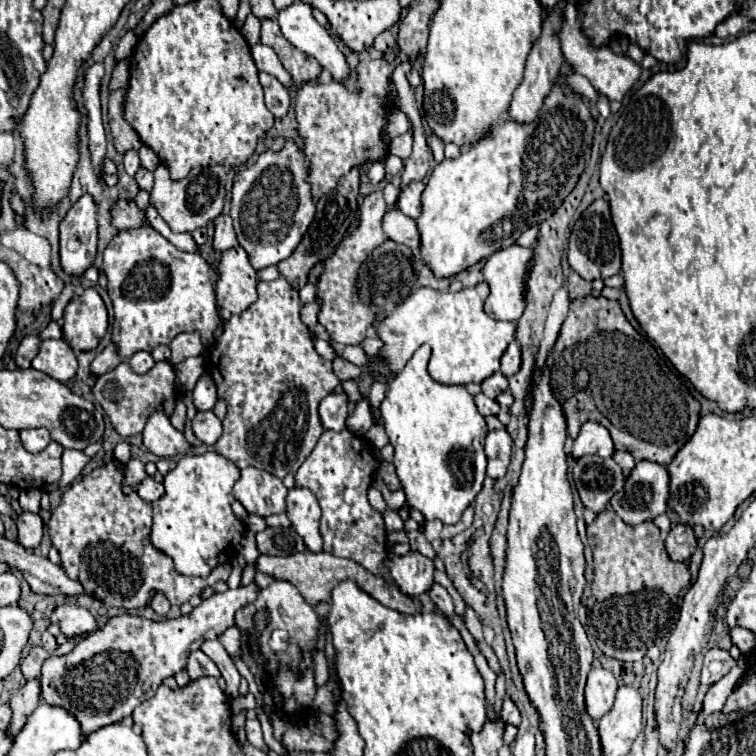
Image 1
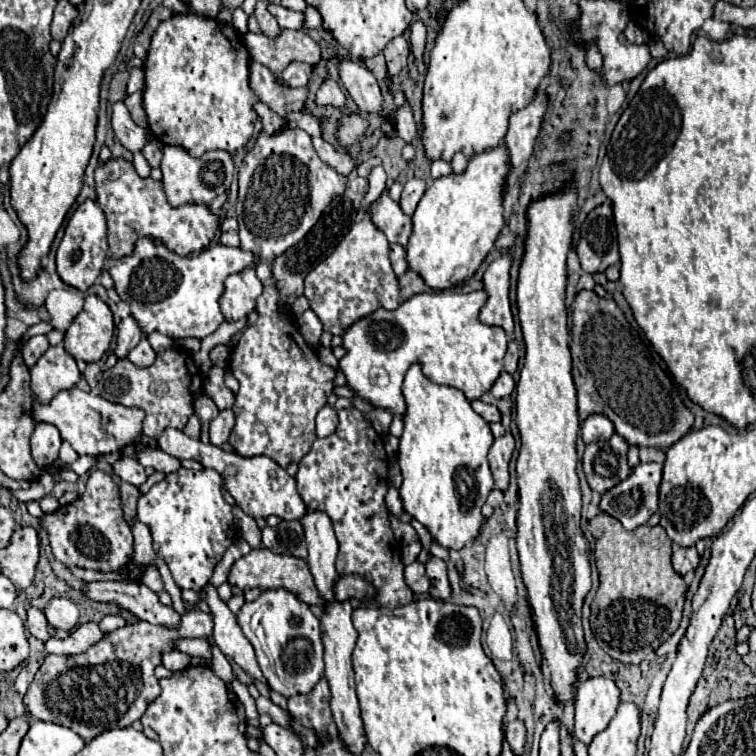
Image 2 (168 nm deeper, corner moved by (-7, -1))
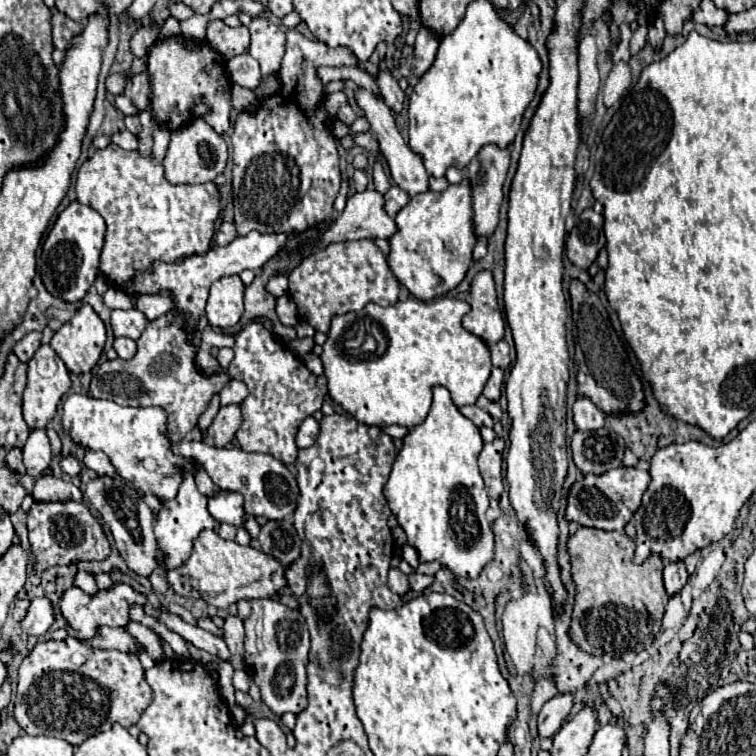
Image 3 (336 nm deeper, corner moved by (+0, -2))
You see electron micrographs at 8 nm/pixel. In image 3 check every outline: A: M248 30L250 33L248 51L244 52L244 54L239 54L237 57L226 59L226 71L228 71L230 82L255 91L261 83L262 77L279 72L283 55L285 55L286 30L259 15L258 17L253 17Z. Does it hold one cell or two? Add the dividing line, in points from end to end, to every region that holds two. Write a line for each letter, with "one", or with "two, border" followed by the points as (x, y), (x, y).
A: two, border (248, 50), (248, 53), (258, 63), (262, 76)

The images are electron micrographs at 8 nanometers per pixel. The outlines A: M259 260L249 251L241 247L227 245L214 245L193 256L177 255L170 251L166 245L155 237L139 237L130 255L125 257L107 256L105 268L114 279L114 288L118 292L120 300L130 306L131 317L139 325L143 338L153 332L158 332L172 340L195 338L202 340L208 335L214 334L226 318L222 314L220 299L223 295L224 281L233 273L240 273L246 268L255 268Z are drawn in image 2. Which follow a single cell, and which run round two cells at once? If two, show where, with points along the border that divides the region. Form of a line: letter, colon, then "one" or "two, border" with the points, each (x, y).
A: one

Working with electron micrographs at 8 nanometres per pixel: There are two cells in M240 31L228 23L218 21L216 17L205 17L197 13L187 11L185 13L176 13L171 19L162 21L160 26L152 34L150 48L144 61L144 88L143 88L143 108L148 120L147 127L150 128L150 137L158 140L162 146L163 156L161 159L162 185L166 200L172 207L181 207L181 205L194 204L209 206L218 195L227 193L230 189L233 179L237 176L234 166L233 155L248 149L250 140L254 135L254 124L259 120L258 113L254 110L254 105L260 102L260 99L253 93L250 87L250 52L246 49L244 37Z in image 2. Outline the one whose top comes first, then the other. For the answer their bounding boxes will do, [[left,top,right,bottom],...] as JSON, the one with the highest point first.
[[143,11,260,158],[161,145,237,207]]

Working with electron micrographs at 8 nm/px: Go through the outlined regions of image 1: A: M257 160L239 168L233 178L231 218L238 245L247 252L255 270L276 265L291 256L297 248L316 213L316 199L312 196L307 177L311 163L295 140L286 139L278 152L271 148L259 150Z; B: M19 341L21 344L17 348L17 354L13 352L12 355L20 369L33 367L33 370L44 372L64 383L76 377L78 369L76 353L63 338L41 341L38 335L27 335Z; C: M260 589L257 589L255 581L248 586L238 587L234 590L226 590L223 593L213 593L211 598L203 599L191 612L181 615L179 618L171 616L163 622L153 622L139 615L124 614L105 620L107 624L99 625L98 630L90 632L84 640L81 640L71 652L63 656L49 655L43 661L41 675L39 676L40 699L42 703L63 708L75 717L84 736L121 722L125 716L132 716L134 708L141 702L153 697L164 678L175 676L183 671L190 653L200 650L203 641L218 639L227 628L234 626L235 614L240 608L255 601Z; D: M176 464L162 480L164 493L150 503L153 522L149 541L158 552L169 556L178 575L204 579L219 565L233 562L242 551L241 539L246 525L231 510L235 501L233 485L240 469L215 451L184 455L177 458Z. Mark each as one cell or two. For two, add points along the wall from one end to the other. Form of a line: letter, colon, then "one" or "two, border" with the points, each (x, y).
A: one
B: two, border (41, 341), (38, 351), (31, 360), (32, 366)
C: one
D: one

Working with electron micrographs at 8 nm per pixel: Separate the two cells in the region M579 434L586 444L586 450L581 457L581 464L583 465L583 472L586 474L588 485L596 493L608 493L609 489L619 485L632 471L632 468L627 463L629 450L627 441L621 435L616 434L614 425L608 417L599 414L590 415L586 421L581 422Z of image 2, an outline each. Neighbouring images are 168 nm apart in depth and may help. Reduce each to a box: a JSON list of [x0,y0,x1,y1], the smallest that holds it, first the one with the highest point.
[[579,415,616,445],[581,434,631,493]]

